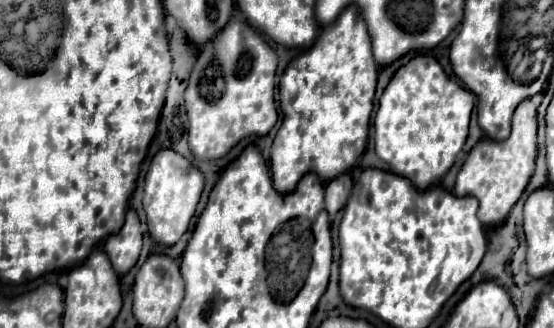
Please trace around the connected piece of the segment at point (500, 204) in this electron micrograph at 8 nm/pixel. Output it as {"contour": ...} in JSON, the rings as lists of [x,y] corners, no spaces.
{"contour":[[[526,99],[518,105],[514,111],[512,119],[512,133],[506,141],[492,141],[492,139],[482,139],[468,159],[464,161],[462,169],[458,171],[456,177],[456,187],[454,195],[456,197],[466,197],[472,195],[478,199],[480,209],[478,209],[478,219],[486,227],[496,227],[502,225],[504,219],[508,217],[510,209],[516,205],[520,195],[524,193],[532,173],[534,173],[534,161],[536,161],[536,109],[538,101],[536,99]]]}

